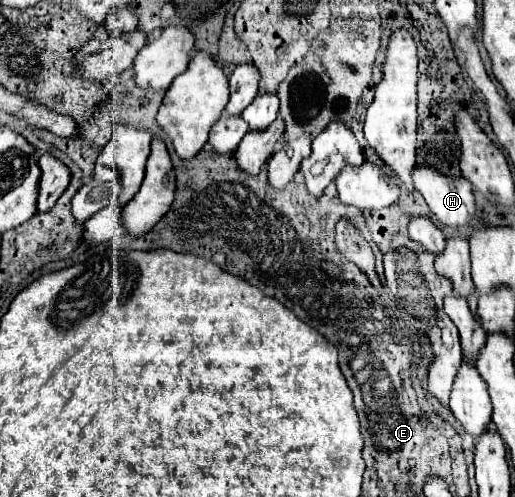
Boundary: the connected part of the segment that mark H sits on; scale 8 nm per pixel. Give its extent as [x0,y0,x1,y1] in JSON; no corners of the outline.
[413,164,475,230]

